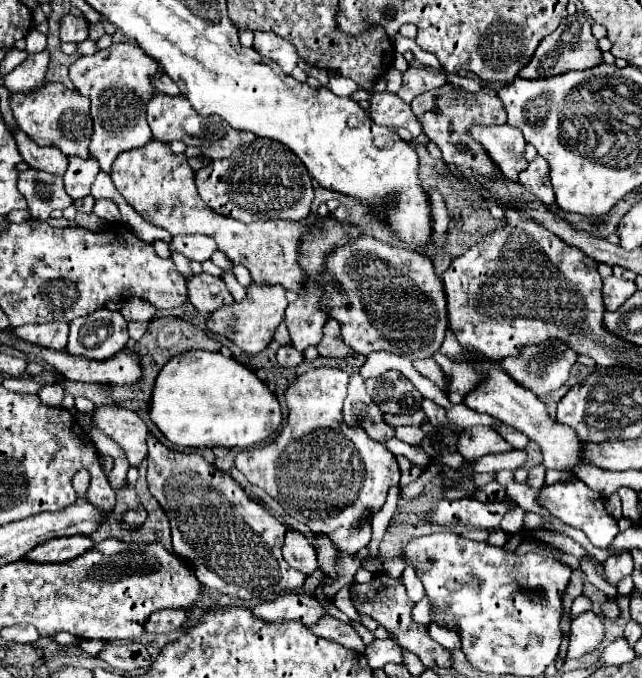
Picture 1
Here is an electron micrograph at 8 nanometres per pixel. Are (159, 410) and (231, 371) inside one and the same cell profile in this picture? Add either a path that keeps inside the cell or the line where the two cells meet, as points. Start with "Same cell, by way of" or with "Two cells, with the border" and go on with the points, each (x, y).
Same cell, by way of (192, 381)

